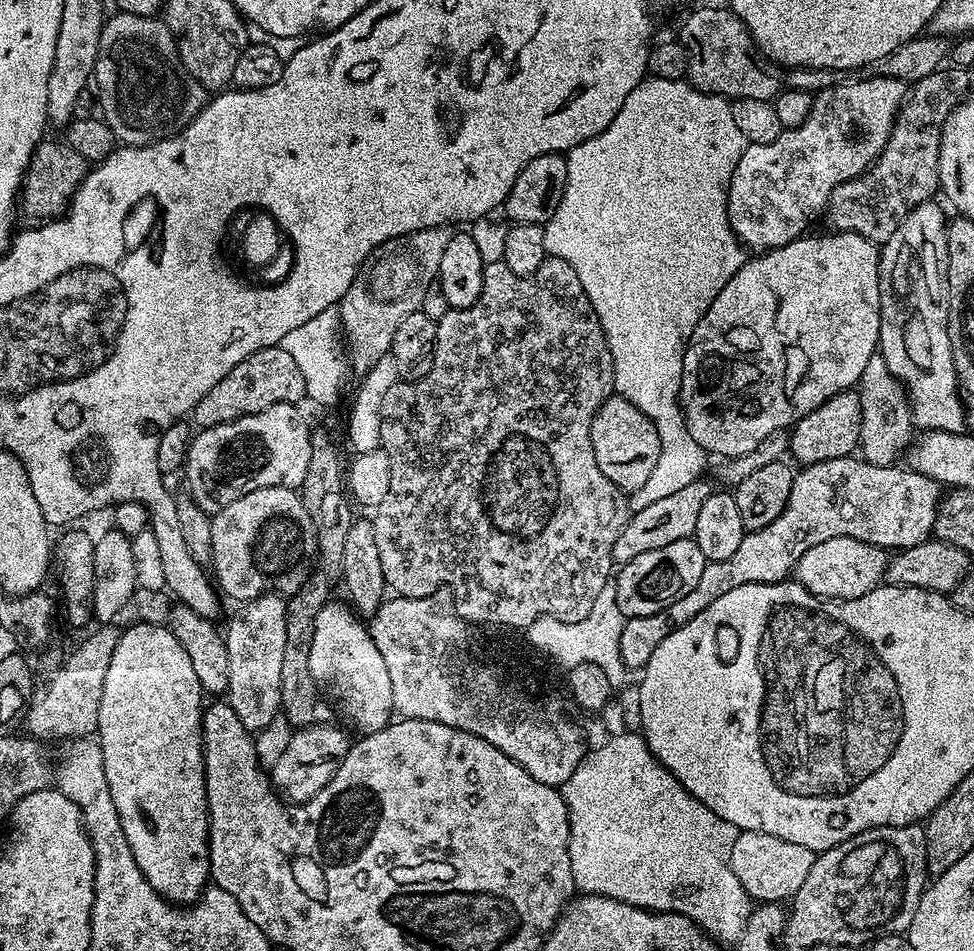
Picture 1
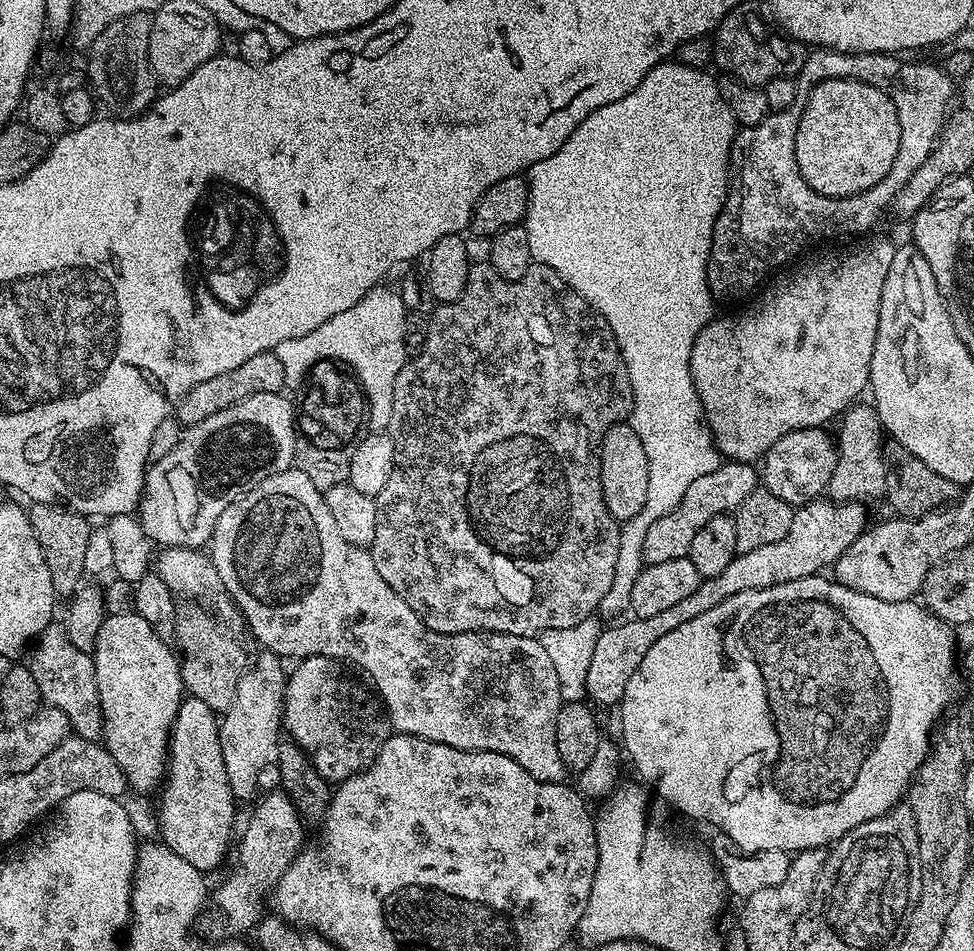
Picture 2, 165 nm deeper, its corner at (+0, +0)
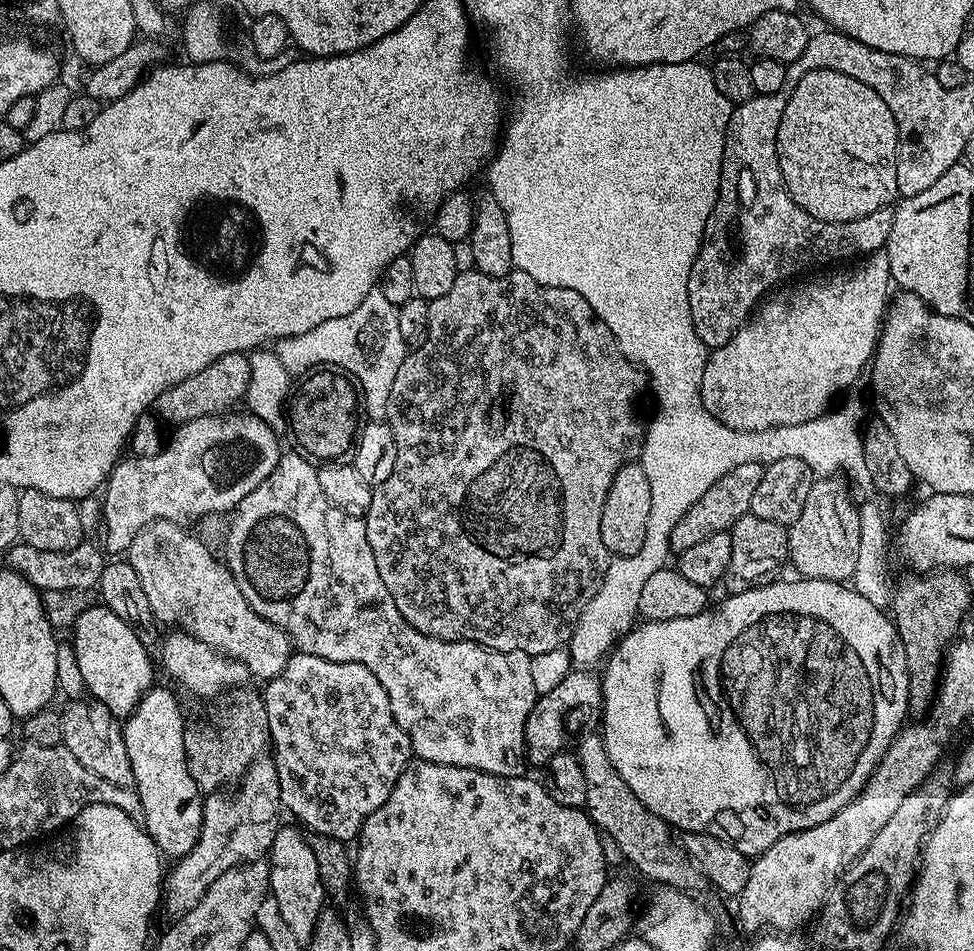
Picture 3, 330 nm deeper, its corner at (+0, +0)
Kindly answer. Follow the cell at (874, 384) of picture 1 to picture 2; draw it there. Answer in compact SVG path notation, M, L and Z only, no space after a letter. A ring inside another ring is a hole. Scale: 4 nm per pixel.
M857 402L843 413L840 424L840 440L838 436L838 447L836 449L836 465L834 474L828 483L827 495L837 502L869 502L876 500L887 493L886 478L888 477L888 461L886 459L886 433L880 424L880 419L875 407L871 403Z

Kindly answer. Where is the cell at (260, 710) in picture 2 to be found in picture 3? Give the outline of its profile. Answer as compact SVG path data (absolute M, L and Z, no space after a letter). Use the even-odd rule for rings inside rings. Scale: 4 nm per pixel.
M257 755L235 788L233 796L224 796L223 791L218 791L203 797L204 813L196 845L175 861L176 869L166 876L162 900L166 908L168 904L173 917L179 918L198 906L202 894L206 894L208 887L222 874L263 857L271 849L272 837L278 827L276 819L282 813L278 770L271 755Z

